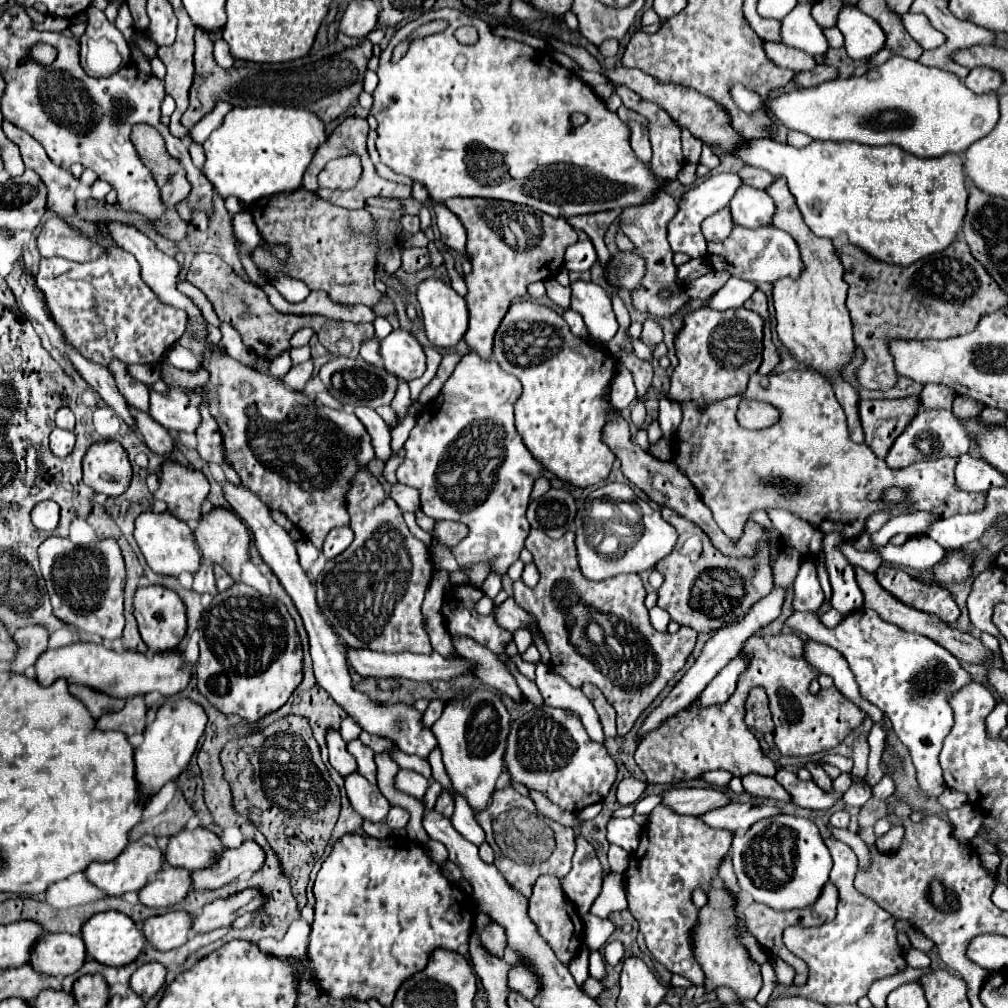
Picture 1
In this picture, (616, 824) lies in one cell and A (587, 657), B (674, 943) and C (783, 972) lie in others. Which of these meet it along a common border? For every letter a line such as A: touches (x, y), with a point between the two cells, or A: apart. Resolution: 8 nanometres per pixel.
A: apart
B: touches (639, 842)
C: apart

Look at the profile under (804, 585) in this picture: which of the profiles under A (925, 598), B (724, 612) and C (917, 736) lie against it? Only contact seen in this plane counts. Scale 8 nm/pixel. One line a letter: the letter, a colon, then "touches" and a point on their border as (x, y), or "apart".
A: apart
B: apart
C: touches (806, 611)

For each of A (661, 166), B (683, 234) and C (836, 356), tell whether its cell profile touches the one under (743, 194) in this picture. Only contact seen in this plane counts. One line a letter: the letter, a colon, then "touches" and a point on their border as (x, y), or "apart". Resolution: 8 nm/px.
A: apart
B: touches (733, 195)
C: touches (774, 205)

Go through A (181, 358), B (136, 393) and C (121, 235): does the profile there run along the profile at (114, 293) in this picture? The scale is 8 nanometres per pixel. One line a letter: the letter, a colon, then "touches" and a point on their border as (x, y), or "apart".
A: touches (168, 350)
B: touches (118, 359)
C: touches (148, 284)

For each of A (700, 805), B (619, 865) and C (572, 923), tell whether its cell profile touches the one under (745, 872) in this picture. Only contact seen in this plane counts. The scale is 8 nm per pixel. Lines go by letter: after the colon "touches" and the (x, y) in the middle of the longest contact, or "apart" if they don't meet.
A: apart
B: apart
C: apart

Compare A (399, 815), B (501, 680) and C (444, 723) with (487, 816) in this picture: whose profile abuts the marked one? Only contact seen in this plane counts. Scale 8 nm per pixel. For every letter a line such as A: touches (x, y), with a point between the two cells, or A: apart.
A: apart
B: apart
C: touches (488, 802)

